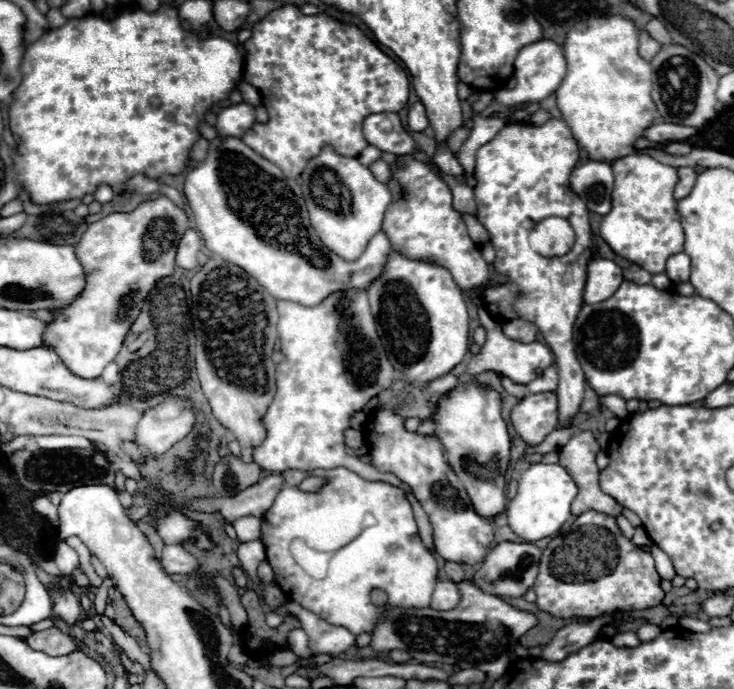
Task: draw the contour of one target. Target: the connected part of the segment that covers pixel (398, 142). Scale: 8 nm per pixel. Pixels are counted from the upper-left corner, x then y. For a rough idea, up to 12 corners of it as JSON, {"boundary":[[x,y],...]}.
{"boundary":[[398,113],[364,119],[364,137],[380,151],[412,155],[422,147]]}

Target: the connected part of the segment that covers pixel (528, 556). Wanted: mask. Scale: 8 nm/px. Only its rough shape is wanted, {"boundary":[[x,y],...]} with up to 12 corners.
{"boundary":[[502,541],[472,583],[496,597],[524,597],[538,575],[534,543]]}

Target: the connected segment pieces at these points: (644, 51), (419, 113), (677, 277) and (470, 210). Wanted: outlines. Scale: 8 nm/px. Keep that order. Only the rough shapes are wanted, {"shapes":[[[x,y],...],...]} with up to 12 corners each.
{"shapes":[[[640,31],[640,57],[652,61],[662,45]],[[420,101],[410,105],[408,125],[412,131],[424,131],[428,117]],[[676,253],[666,263],[672,283],[690,281],[686,253]],[[442,173],[454,195],[454,209],[476,215],[472,187]]]}

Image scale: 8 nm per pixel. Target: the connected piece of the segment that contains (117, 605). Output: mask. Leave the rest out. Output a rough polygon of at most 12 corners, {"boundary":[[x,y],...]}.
{"boundary":[[114,587],[110,601],[116,609],[114,621],[148,653],[144,631],[132,617],[124,597]]}

